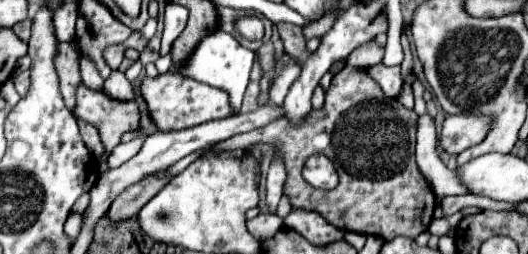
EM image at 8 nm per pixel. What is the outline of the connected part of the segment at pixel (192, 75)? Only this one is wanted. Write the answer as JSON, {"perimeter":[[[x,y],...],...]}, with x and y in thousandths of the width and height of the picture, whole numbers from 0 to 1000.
{"perimeter":[[[405,122],[402,138],[390,138],[341,256],[330,256],[326,280],[341,287],[345,303],[356,303],[356,311],[367,311],[367,319],[432,358],[436,406],[443,413],[443,445],[451,445],[455,406],[458,406],[458,374],[466,358],[466,335],[470,335],[477,248],[481,248],[481,201],[462,193],[439,138],[432,138],[424,122]]]}

